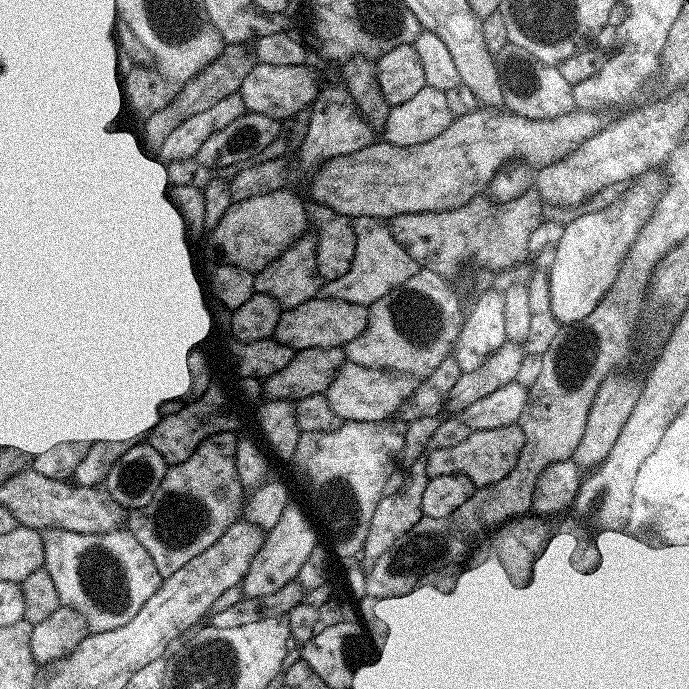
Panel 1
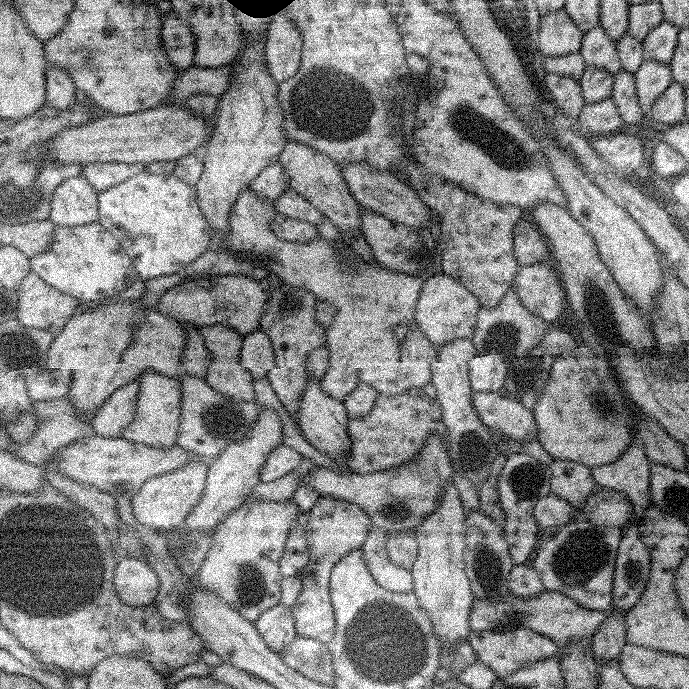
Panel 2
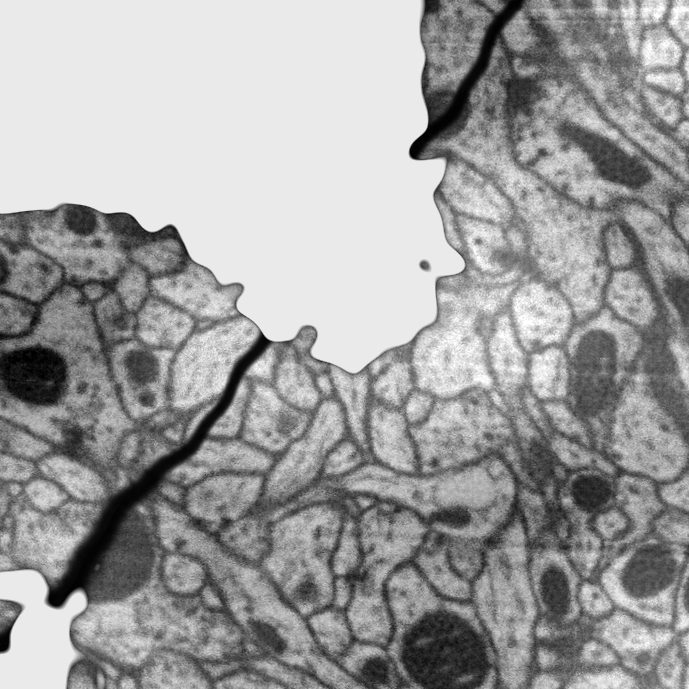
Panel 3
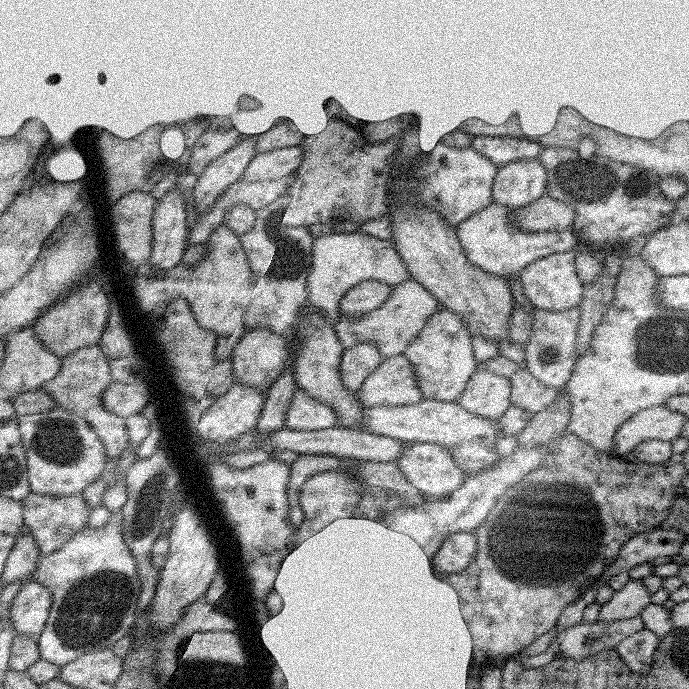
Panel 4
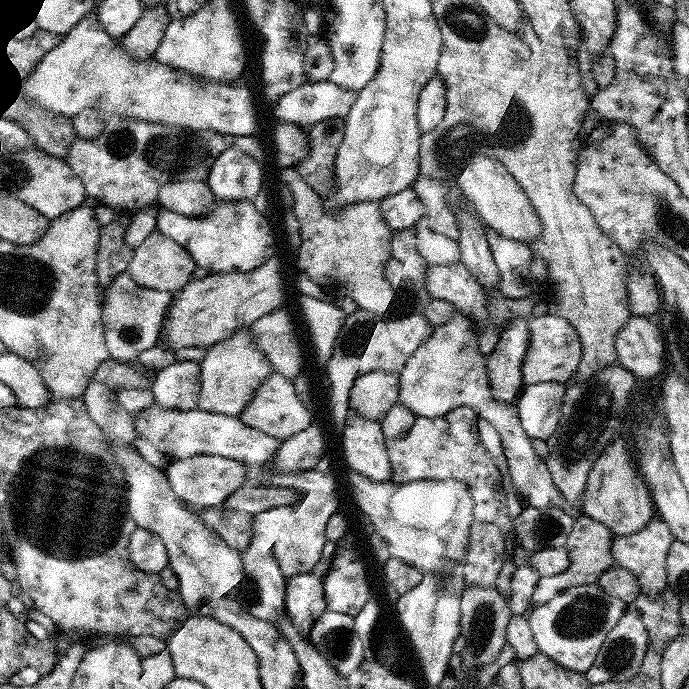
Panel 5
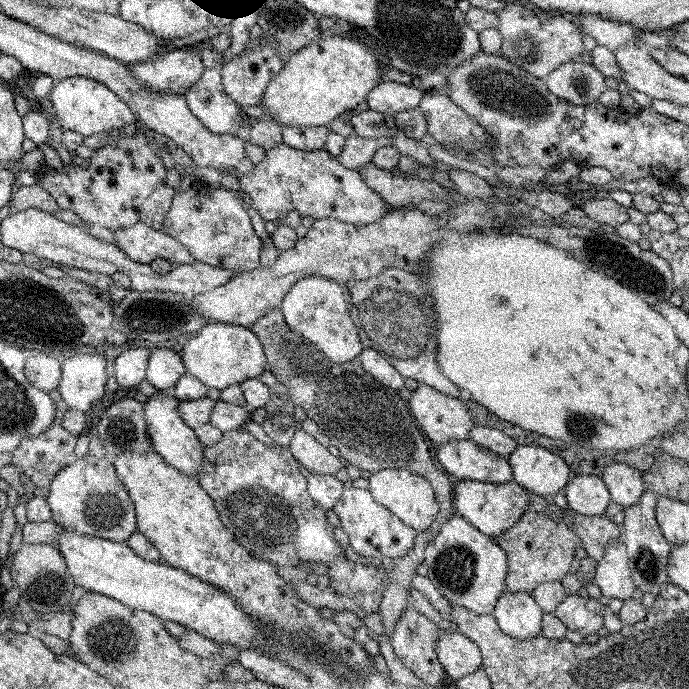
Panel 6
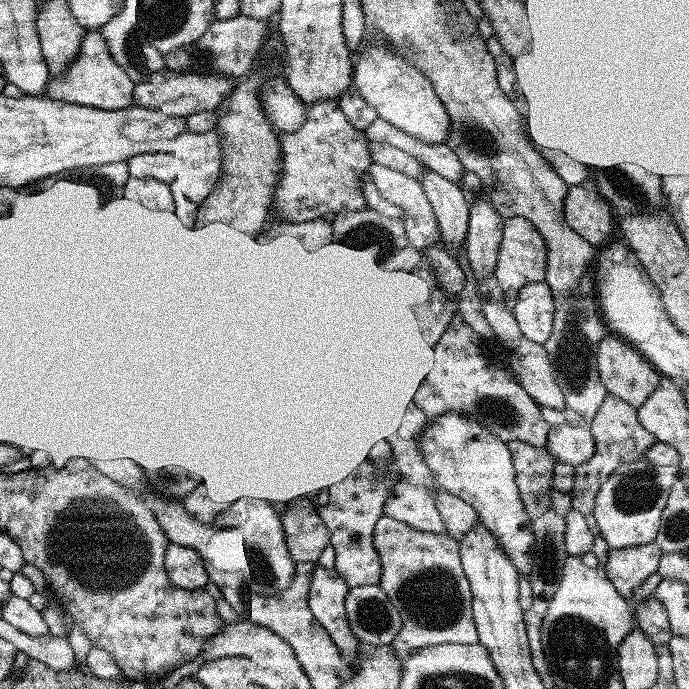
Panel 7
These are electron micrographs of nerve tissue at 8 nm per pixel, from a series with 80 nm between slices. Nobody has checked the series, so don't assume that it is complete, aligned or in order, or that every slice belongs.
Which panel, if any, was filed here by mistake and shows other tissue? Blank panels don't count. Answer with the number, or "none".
6

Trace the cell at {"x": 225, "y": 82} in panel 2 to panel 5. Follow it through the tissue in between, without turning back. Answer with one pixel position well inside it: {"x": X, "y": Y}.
{"x": 306, "y": 106}

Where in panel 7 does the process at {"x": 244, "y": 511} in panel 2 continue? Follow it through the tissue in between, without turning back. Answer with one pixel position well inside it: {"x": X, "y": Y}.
{"x": 306, "y": 534}

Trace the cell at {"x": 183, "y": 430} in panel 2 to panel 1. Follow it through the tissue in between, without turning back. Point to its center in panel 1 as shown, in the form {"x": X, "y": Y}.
{"x": 231, "y": 286}

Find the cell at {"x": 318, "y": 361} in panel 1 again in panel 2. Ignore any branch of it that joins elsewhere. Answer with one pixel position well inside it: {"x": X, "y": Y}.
{"x": 343, "y": 379}

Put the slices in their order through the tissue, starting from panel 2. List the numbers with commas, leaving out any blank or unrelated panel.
2, 3, 5, 4, 7, 1

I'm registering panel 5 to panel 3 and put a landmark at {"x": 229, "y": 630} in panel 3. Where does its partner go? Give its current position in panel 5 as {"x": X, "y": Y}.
{"x": 179, "y": 612}

